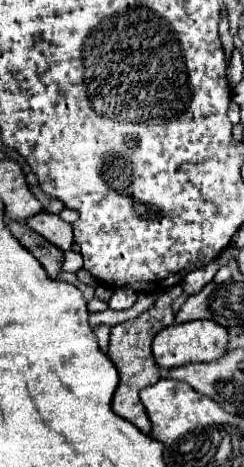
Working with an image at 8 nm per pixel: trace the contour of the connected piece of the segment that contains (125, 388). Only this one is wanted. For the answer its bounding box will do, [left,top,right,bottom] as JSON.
[108,285,182,435]

